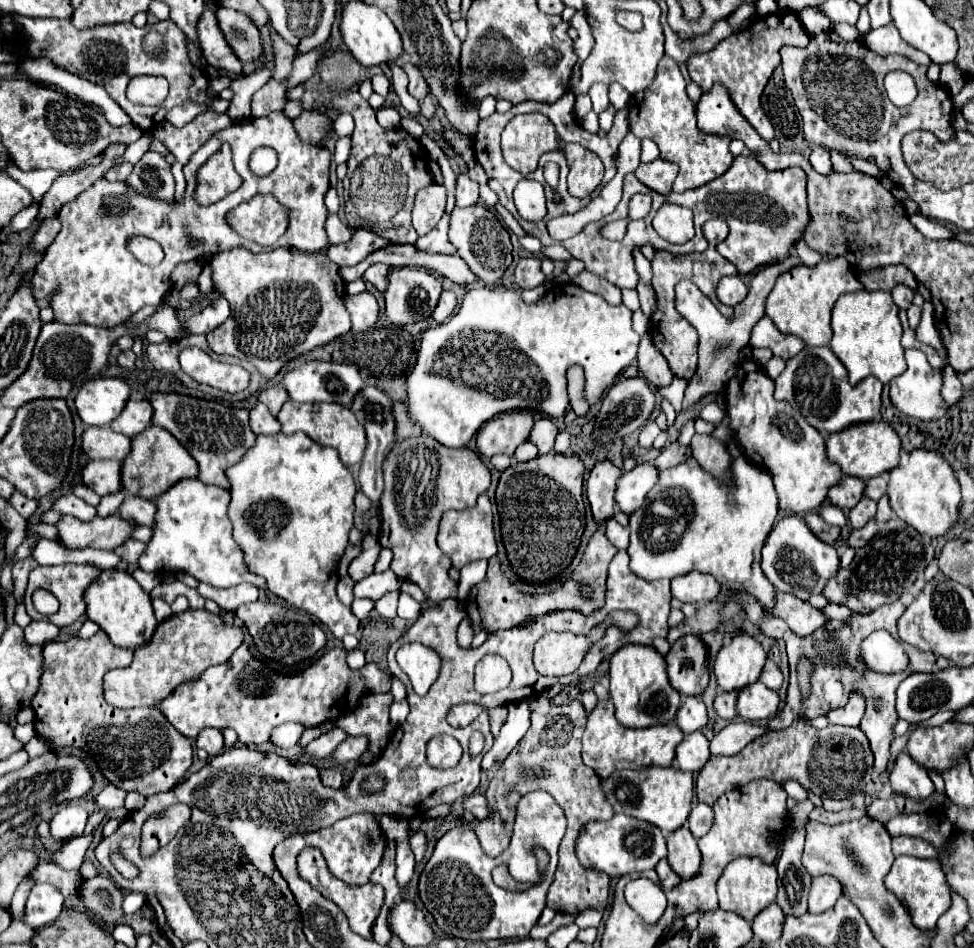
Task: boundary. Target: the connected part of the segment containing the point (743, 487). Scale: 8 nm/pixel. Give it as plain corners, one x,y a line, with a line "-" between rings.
739,456
731,460
731,480
733,486
721,484
711,472
703,470
695,458
681,462
679,466
667,468
659,472
657,484
647,494
641,512
633,512
629,518
631,528
631,542
629,542
629,556
631,556
631,570
641,576
643,580
659,580
659,578
677,578
685,572
697,570
705,574
713,574
721,586
731,592
747,592
757,598
759,604
773,604
775,590
765,580
761,572
761,548
765,536
771,532
777,520
777,492
773,488
771,476
747,460

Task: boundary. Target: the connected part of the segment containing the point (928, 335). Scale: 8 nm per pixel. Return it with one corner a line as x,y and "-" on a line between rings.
925,300
922,306
921,322
915,330
915,338
923,344
933,346
941,356
945,356
945,348
941,344
941,336
937,336
937,326
935,322
933,304
929,300

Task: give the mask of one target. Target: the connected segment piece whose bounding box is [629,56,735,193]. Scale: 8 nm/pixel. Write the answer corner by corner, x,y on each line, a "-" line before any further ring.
663,56
661,64
657,66
657,76
653,84
643,92
643,100
629,102
629,122
631,132
639,138
651,138
659,150
661,158
667,162
675,162
679,166
679,177
676,179
672,190
683,193
685,190
695,190
699,186
709,184
711,180
719,178
729,170
733,164
733,154
729,152
731,140
721,140
717,136
705,136
697,128
695,104
685,94
685,80
677,62
669,56

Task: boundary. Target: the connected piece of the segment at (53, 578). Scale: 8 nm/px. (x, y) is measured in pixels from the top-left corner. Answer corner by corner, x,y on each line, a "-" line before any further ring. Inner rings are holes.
61,564
61,566
39,566
39,568
35,568
35,570
29,574
24,595
24,604
27,614
29,614
33,620
45,618
45,620
53,622
53,624
59,626
59,628
71,626
73,622
77,622
77,620
85,614
85,600
83,600
83,594
85,594
85,590
89,588
89,584
93,584
93,580
99,578
99,574
101,574
101,570
99,570
95,564
-
37,588
49,590
49,592
59,600
59,612
57,612
57,614
53,614
53,616
41,616
41,614
33,608
31,594
33,594

